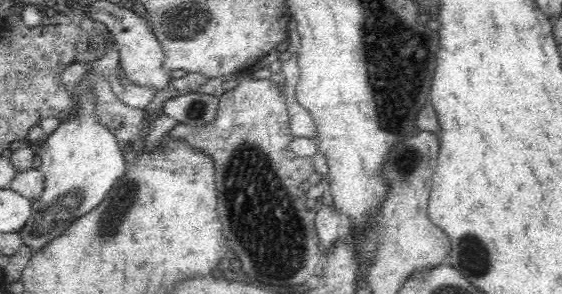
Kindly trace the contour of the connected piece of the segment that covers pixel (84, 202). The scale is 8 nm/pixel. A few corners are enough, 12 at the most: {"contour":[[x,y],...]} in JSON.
{"contour":[[93,65],[76,113],[37,145],[44,189],[18,232],[34,253],[127,170],[96,116]]}

